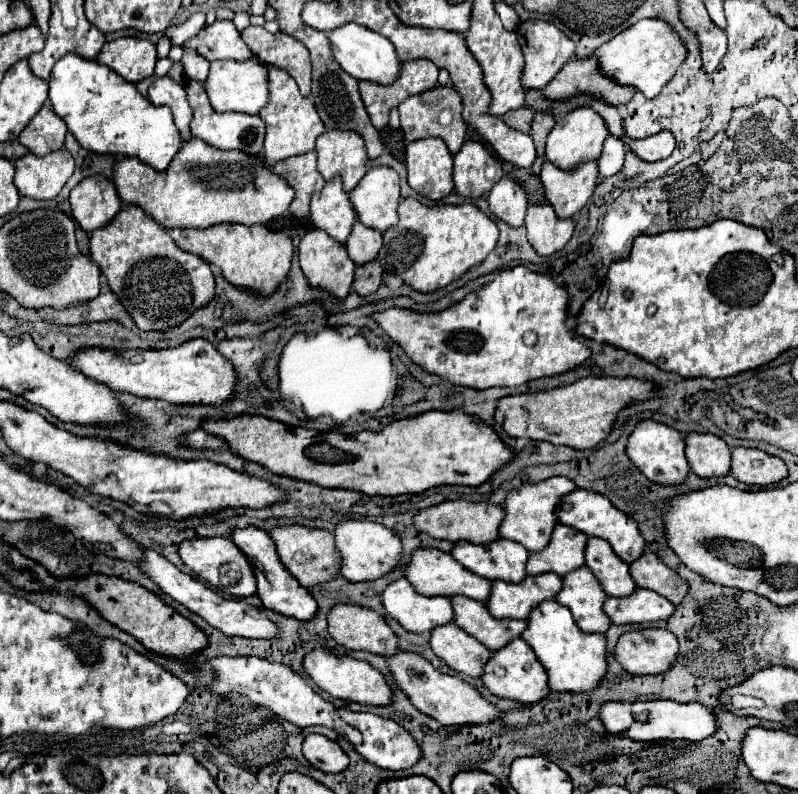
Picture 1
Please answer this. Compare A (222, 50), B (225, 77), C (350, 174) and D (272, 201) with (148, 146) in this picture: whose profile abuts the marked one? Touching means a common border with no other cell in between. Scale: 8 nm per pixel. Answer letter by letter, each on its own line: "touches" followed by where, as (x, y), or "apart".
A: apart
B: apart
C: apart
D: touches (151, 165)

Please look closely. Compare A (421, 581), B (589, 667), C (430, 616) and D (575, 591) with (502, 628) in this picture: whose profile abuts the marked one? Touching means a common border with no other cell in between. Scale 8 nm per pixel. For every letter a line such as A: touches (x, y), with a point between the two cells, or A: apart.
A: touches (467, 597)
B: touches (525, 628)
C: touches (452, 609)
D: apart

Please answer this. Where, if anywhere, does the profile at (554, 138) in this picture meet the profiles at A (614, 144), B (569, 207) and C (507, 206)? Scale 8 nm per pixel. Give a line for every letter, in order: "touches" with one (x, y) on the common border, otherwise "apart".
A: touches (602, 148)
B: touches (572, 166)
C: apart

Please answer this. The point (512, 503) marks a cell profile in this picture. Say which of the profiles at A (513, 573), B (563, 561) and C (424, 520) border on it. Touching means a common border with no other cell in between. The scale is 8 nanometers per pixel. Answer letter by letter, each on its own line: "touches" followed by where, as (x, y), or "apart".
A: touches (517, 542)
B: touches (548, 541)
C: touches (501, 520)

